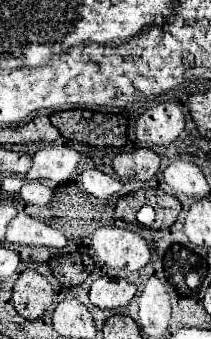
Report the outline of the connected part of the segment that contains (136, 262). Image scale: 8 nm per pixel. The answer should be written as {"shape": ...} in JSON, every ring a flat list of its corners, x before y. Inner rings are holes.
{"shape":[[102,226,94,230,90,238,90,246,98,260,108,268,126,268,130,272,140,270,150,260,150,250,146,240,126,228]]}

